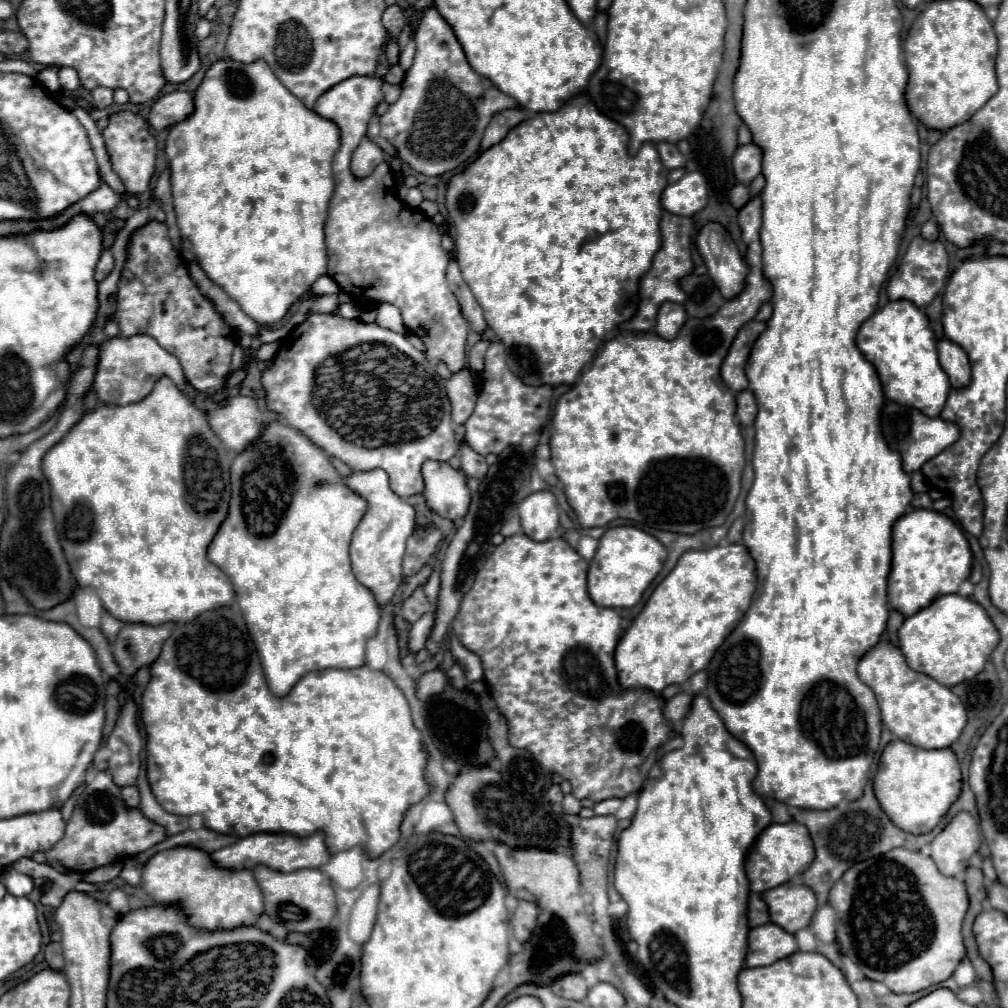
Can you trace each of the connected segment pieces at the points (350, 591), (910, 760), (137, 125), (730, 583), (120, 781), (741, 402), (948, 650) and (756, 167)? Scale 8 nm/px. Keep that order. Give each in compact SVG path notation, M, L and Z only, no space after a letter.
M266 420L266 426L262 428L260 436L248 448L244 448L242 452L238 452L234 456L232 466L230 466L230 486L232 486L232 496L230 496L228 516L220 524L214 540L208 546L208 560L212 560L212 564L216 564L218 568L224 568L224 574L232 580L232 586L236 592L236 604L240 606L240 610L244 614L248 632L250 632L252 642L258 650L268 688L272 688L272 692L276 692L276 696L284 696L306 672L326 670L326 668L358 668L358 666L362 666L366 640L378 632L378 622L380 622L380 608L378 608L372 592L368 592L368 588L364 588L354 578L354 574L350 570L350 558L348 558L350 538L352 538L354 528L358 526L358 522L362 520L362 516L366 512L366 500L360 494L352 492L344 484L342 476L338 474L338 470L330 462L330 456L320 446L316 446L302 432L298 432L296 428L292 428L280 420L272 420L272 422Z
M892 740L880 754L880 764L874 776L874 794L892 824L904 828L904 832L930 832L958 798L960 788L960 764L950 748L922 750L902 740Z
M128 110L116 112L110 116L110 124L102 130L102 138L106 142L106 150L108 150L112 168L120 176L126 192L140 194L148 190L150 178L154 174L154 164L156 164L156 140L150 134L148 122Z
M742 544L684 552L676 568L654 588L642 612L618 640L614 662L620 688L662 692L670 684L686 682L708 664L724 636L744 616L754 590L754 564Z
M128 700L120 712L120 718L116 720L114 732L106 740L106 748L110 750L108 772L112 774L114 784L120 788L132 786L140 770L142 738L138 734L134 716L136 716L136 706L134 702Z
M742 390L736 394L736 418L742 426L750 426L754 422L758 408L756 408L756 400L752 396L750 390Z
M946 594L920 612L908 616L898 630L898 640L912 670L922 672L950 688L974 678L984 668L990 652L1000 642L1000 634L980 604L958 594Z
M754 144L740 146L732 156L732 168L736 180L744 186L750 186L754 178L760 174L760 160L762 160L762 152Z

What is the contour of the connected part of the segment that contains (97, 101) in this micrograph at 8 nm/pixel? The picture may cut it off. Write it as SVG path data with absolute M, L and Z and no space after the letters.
M100 86L100 88L94 88L92 90L92 104L94 104L94 108L108 108L110 104L112 104L112 88L104 88L104 86Z

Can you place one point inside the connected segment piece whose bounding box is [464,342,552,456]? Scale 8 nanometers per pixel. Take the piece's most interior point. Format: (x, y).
(507, 409)

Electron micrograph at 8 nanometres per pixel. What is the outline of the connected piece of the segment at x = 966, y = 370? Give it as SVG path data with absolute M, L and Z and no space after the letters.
M940 340L938 352L940 352L940 366L948 374L952 388L968 386L972 380L972 368L966 352L950 340Z

